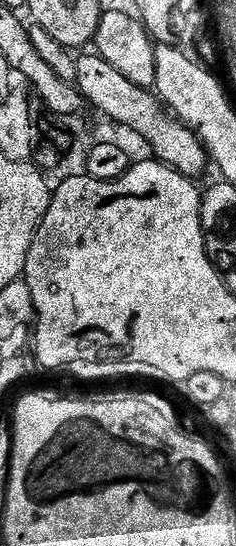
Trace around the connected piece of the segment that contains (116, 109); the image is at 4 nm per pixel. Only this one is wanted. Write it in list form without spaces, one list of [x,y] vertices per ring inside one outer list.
[[[96,52],[85,53],[89,54],[76,59],[72,76],[72,81],[75,83],[76,88],[81,91],[82,99],[88,105],[90,102],[99,113],[106,114],[111,121],[118,122],[119,125],[126,126],[129,130],[134,130],[153,149],[152,157],[156,161],[173,167],[183,176],[194,180],[200,179],[200,174],[205,170],[205,162],[207,163],[207,151],[196,133],[190,130],[188,126],[184,126],[150,91],[131,84],[131,80],[126,80],[119,72],[115,72],[115,68],[111,68],[111,64],[107,64],[107,60],[100,58]]]

